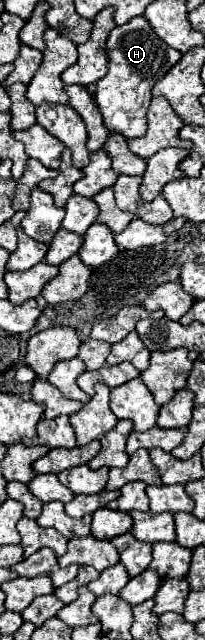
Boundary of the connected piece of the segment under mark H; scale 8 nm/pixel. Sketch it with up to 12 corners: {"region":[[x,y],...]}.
{"region":[[144,16],[108,36],[104,126],[146,134],[150,90],[178,60]]}

